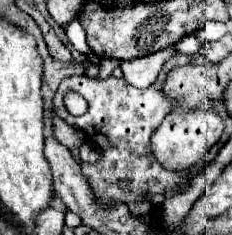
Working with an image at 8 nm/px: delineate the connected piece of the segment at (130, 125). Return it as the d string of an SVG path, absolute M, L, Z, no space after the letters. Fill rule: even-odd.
M177 52L163 66L159 78L145 90L139 90L139 88L127 84L125 78L115 78L115 76L109 76L105 80L87 78L87 76L71 76L59 84L55 100L53 100L57 116L61 120L65 120L69 126L83 130L85 136L89 138L89 142L93 146L97 146L97 150L101 154L99 160L93 164L81 162L81 172L87 178L87 182L95 194L95 200L99 204L109 206L113 202L125 202L131 210L131 216L141 218L155 210L155 204L149 200L149 194L145 194L145 190L147 190L145 186L163 186L159 182L175 180L175 176L167 176L167 170L153 158L149 138L151 138L151 132L155 132L155 126L159 126L165 120L165 116L171 110L175 110L175 102L163 92L163 78L175 66L187 66L191 62L199 62L199 60ZM67 92L79 92L89 102L89 110L83 116L67 114L65 102L63 102ZM119 180L129 180L133 188L121 192Z

